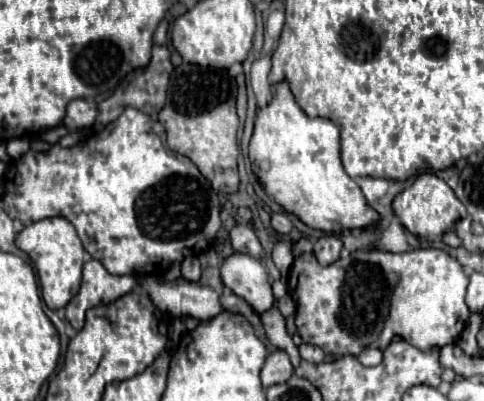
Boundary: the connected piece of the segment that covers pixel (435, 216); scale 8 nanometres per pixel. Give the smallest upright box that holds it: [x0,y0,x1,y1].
[392,172,467,241]

